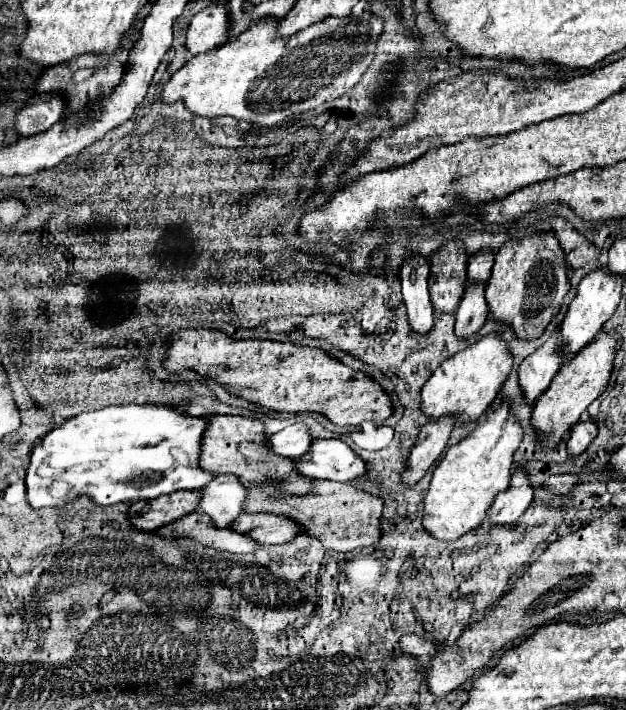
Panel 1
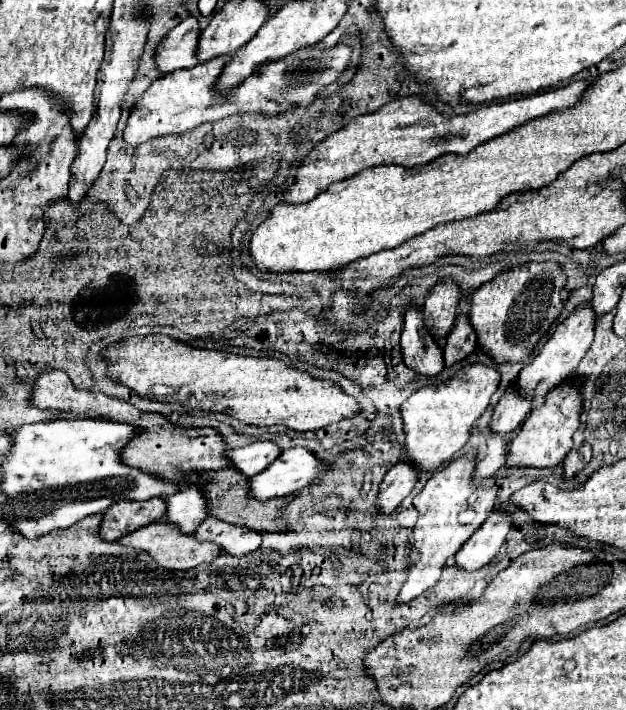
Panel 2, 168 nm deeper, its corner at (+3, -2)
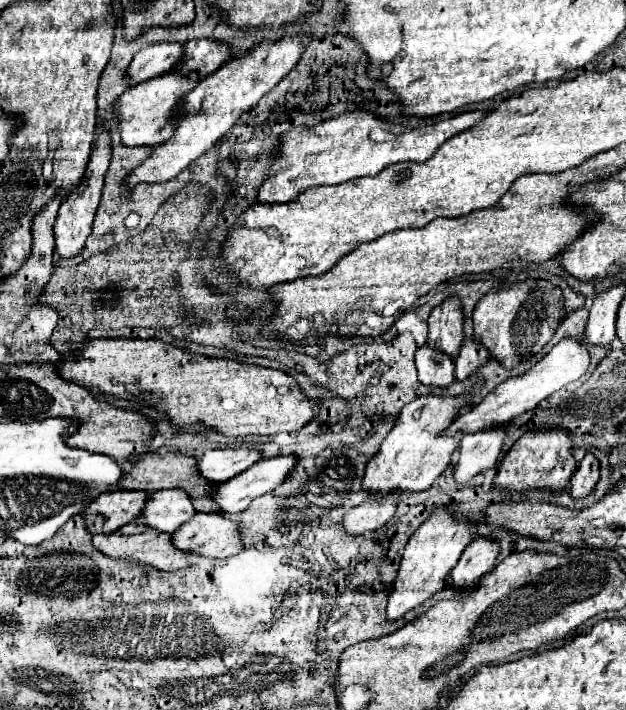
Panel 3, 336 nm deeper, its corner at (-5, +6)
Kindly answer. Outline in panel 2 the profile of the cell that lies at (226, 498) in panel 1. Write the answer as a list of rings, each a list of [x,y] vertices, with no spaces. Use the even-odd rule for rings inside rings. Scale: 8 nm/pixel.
[[[188,485],[172,497],[166,497],[166,505],[168,523],[178,525],[182,533],[196,533],[200,521],[208,517],[208,503],[204,501],[204,493],[200,493],[196,485]]]

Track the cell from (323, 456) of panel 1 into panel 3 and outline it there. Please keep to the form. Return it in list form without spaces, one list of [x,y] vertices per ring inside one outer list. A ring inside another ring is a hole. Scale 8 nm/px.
[[[292,455],[264,459],[246,469],[244,473],[232,477],[230,481],[212,485],[210,493],[218,505],[218,513],[234,515],[244,511],[252,499],[276,489],[276,485],[280,485],[288,477],[294,465],[296,457]]]

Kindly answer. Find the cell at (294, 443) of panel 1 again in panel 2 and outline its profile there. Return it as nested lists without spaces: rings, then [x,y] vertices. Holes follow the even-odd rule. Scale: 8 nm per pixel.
[[[256,441],[228,451],[228,457],[232,459],[232,467],[240,469],[248,477],[254,477],[256,473],[262,473],[266,465],[270,465],[280,453],[282,447],[276,441]]]

